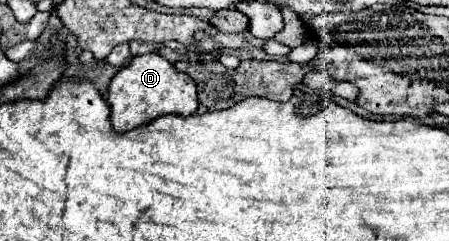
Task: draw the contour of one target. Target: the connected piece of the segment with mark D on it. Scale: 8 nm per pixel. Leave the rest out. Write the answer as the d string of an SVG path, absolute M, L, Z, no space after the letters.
M146 53L132 57L132 61L122 67L108 87L108 103L110 103L110 121L118 133L132 131L140 125L148 125L160 115L192 115L198 109L196 99L196 83L190 75L176 71L172 63L168 63L158 53Z

